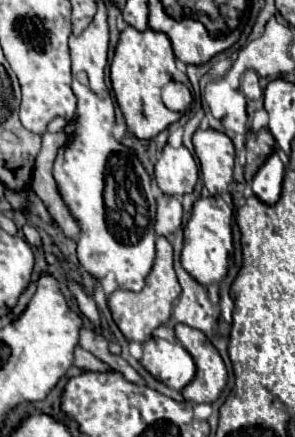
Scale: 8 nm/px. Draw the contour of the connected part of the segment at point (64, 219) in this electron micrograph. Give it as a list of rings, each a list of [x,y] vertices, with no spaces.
[[[71,118],[61,132],[43,134],[43,146],[37,156],[35,170],[33,170],[33,182],[31,182],[33,190],[45,202],[45,206],[51,212],[51,216],[55,218],[57,226],[69,238],[75,238],[79,234],[79,226],[77,226],[77,220],[73,218],[73,214],[69,214],[69,208],[65,206],[65,202],[57,190],[57,182],[53,178],[53,162],[55,162],[57,150],[69,140],[73,130],[75,130],[75,118]]]

